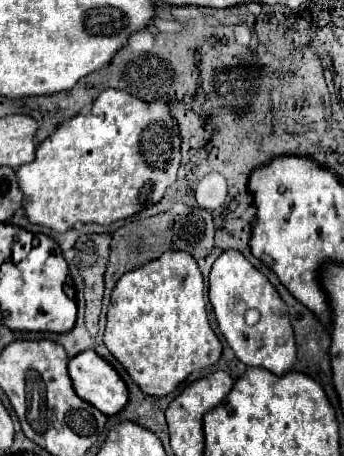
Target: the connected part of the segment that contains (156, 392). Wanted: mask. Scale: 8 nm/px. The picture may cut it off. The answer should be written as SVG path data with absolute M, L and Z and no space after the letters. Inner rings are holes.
M165 252L157 260L123 274L113 288L107 312L105 346L145 394L163 398L175 392L195 370L207 370L219 362L223 346L209 324L203 290L201 270L187 252Z

